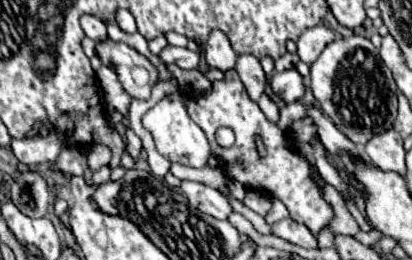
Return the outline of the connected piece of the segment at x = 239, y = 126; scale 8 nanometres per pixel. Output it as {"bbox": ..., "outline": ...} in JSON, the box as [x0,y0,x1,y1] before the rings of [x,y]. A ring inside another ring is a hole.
{"bbox":[187,71,333,233],"outline":[[[227,71],[223,81],[213,81],[211,93],[191,93],[187,103],[191,119],[205,131],[213,153],[221,159],[221,165],[225,173],[237,181],[241,181],[245,187],[255,191],[269,191],[271,197],[279,197],[291,217],[299,223],[303,223],[311,233],[319,233],[325,229],[333,219],[333,209],[325,203],[321,189],[313,183],[309,177],[309,163],[289,145],[289,135],[281,131],[275,123],[269,123],[265,115],[261,115],[261,109],[255,101],[249,99],[237,71]],[[219,127],[229,127],[235,133],[235,145],[233,147],[221,147],[215,141],[215,131]],[[255,137],[261,137],[267,149],[267,157],[259,157],[255,149]]]}

